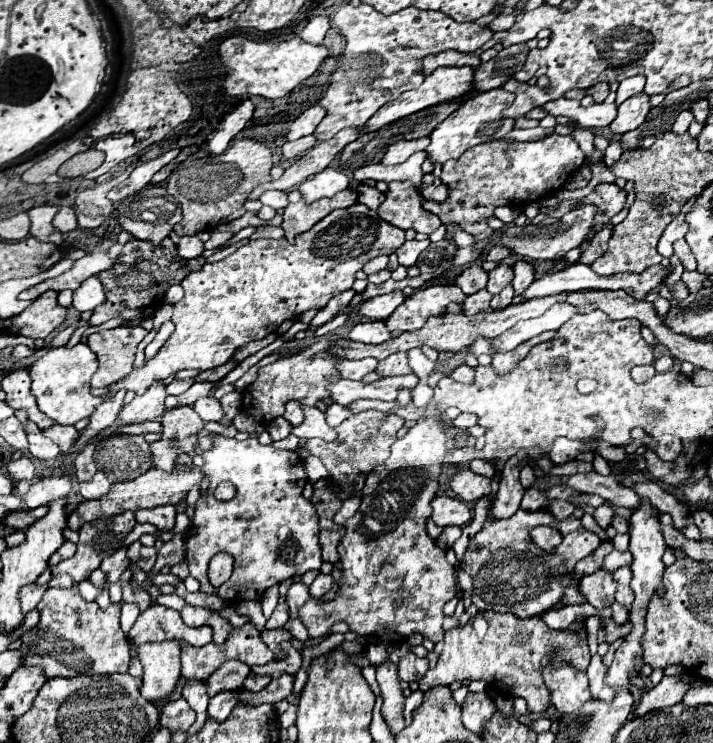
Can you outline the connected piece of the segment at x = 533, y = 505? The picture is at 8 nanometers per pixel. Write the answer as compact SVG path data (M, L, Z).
M534 487L526 489L524 499L522 499L522 509L526 509L526 511L538 511L538 509L542 509L542 507L546 509L548 505L550 505L550 501L548 501L546 493L542 493L542 491L534 489Z

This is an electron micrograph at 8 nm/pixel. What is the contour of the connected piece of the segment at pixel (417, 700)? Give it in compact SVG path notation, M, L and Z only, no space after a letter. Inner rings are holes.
M418 689L418 691L414 691L414 693L406 699L406 725L412 723L412 715L414 715L414 711L416 711L420 705L422 705L422 691Z

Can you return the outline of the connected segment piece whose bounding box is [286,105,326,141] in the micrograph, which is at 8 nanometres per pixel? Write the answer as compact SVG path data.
M314 105L314 107L306 109L306 111L300 113L300 115L294 119L294 123L290 125L290 131L288 131L286 139L288 139L288 141L296 141L296 139L300 139L300 137L304 137L304 135L314 133L316 125L322 121L324 115L326 115L326 111L324 111L320 105Z

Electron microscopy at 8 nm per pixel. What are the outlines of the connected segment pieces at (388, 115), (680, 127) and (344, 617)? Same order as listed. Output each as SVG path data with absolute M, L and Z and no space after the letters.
M438 67L434 73L426 75L424 83L414 89L414 91L406 91L402 93L398 99L382 105L376 115L364 125L364 131L376 131L388 123L394 123L398 119L404 119L412 113L418 113L422 109L428 109L432 105L438 105L438 103L446 103L446 101L452 101L456 97L464 97L466 93L474 91L474 67Z
M682 111L682 113L680 113L676 119L674 119L672 131L674 131L676 135L682 135L682 133L686 133L686 131L688 131L688 127L690 127L690 123L692 123L692 119L694 119L692 111Z
M428 403L426 417L420 419L406 437L398 439L392 445L390 457L366 477L362 505L356 515L344 523L346 535L338 543L338 563L344 577L336 597L330 601L308 599L306 605L298 611L298 619L308 629L310 639L324 635L336 621L346 621L350 625L350 631L358 635L376 635L384 641L406 639L412 633L420 633L434 643L442 641L442 607L458 593L458 585L456 569L446 561L446 551L440 549L436 541L426 533L426 523L432 513L430 501L438 491L438 477L446 455L446 435L436 421L438 417L442 417L442 411L438 411L434 403Z

